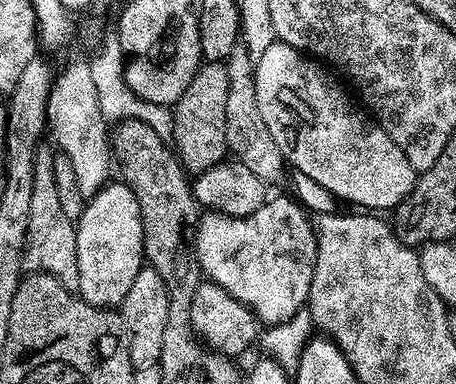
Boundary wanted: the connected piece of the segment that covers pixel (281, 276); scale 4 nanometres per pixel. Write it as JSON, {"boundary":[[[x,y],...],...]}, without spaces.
{"boundary":[[[286,197],[267,200],[265,205],[252,211],[250,217],[226,217],[223,213],[203,212],[197,218],[194,237],[192,233],[192,252],[198,259],[199,270],[209,280],[224,287],[232,299],[247,305],[266,327],[287,321],[309,302],[312,271],[316,267],[316,239],[311,218],[297,201]]]}

